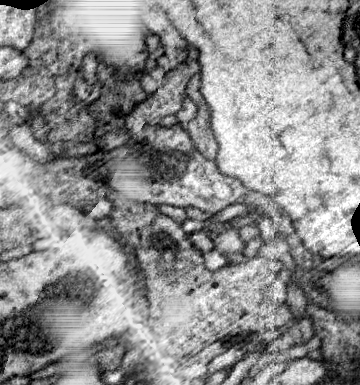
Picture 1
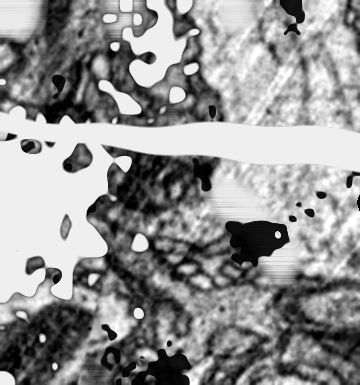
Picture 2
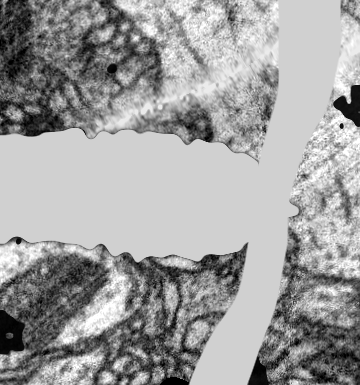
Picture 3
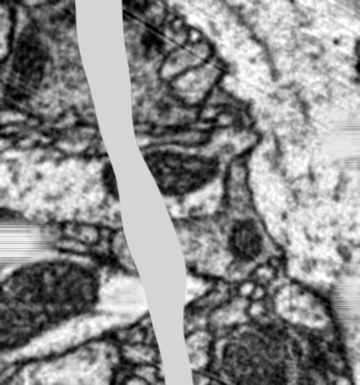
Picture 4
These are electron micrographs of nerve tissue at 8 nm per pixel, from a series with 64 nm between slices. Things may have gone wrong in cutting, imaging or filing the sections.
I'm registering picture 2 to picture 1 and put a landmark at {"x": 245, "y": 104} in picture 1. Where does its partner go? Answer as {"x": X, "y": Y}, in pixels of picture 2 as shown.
{"x": 247, "y": 87}

